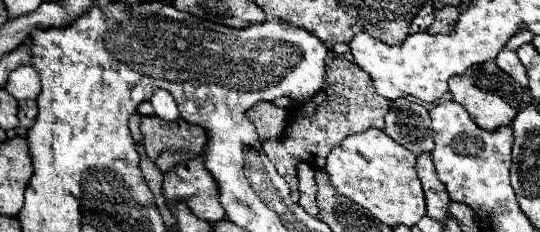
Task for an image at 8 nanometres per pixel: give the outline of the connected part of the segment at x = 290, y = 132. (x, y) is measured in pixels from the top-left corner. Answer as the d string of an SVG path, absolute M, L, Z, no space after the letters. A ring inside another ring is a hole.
M337 56L327 66L327 86L323 90L329 98L313 118L295 116L287 120L287 128L279 140L265 140L263 152L275 164L277 172L287 180L291 190L297 190L297 162L311 162L315 168L323 168L327 154L349 134L365 132L367 128L383 128L383 118L389 110L389 100L381 98L373 90L369 74L365 74L357 64Z

